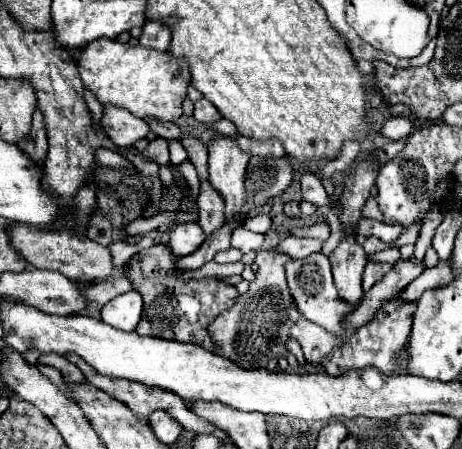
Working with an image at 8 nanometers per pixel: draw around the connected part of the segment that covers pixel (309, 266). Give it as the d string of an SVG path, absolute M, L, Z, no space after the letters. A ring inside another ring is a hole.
M314 253L314 255L306 257L306 259L290 259L286 263L286 279L288 279L290 293L292 293L298 309L300 309L300 313L306 319L322 325L330 333L340 333L342 331L340 321L348 311L352 311L352 307L346 305L336 293L336 287L332 283L328 257L324 257L322 253Z

